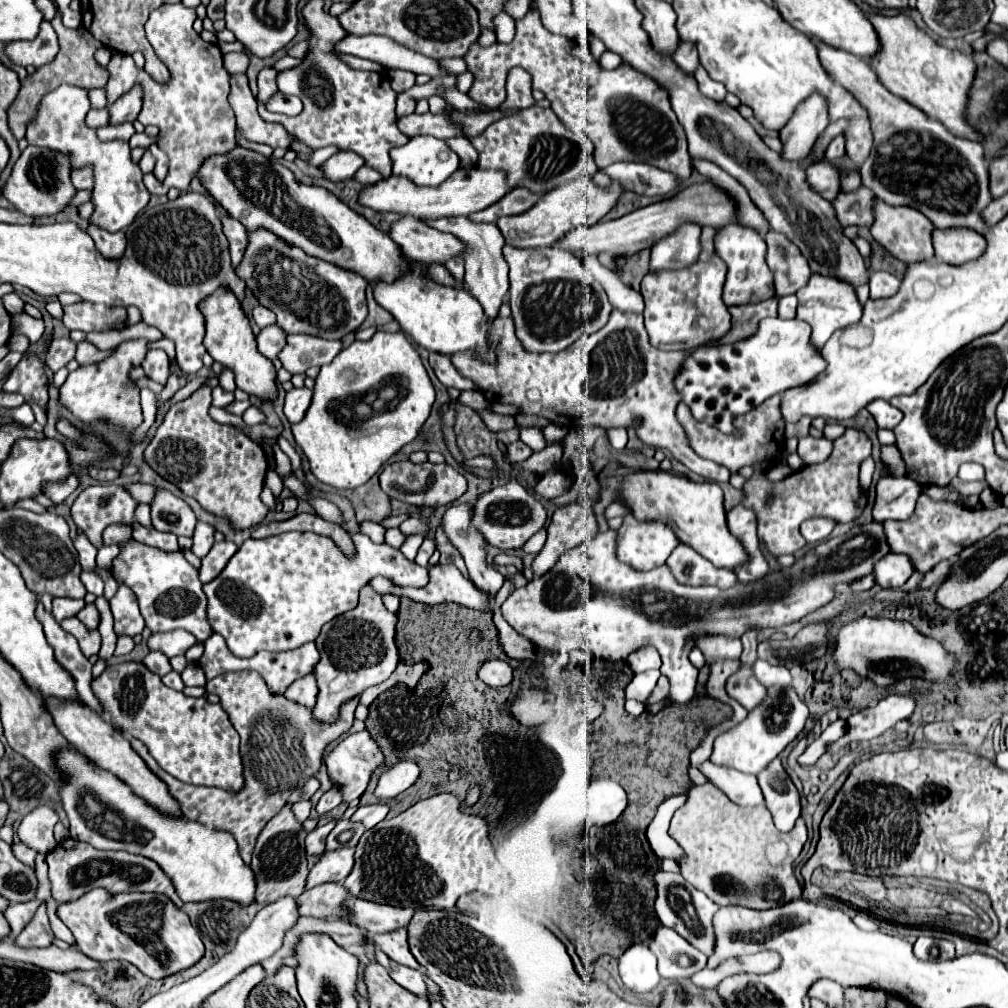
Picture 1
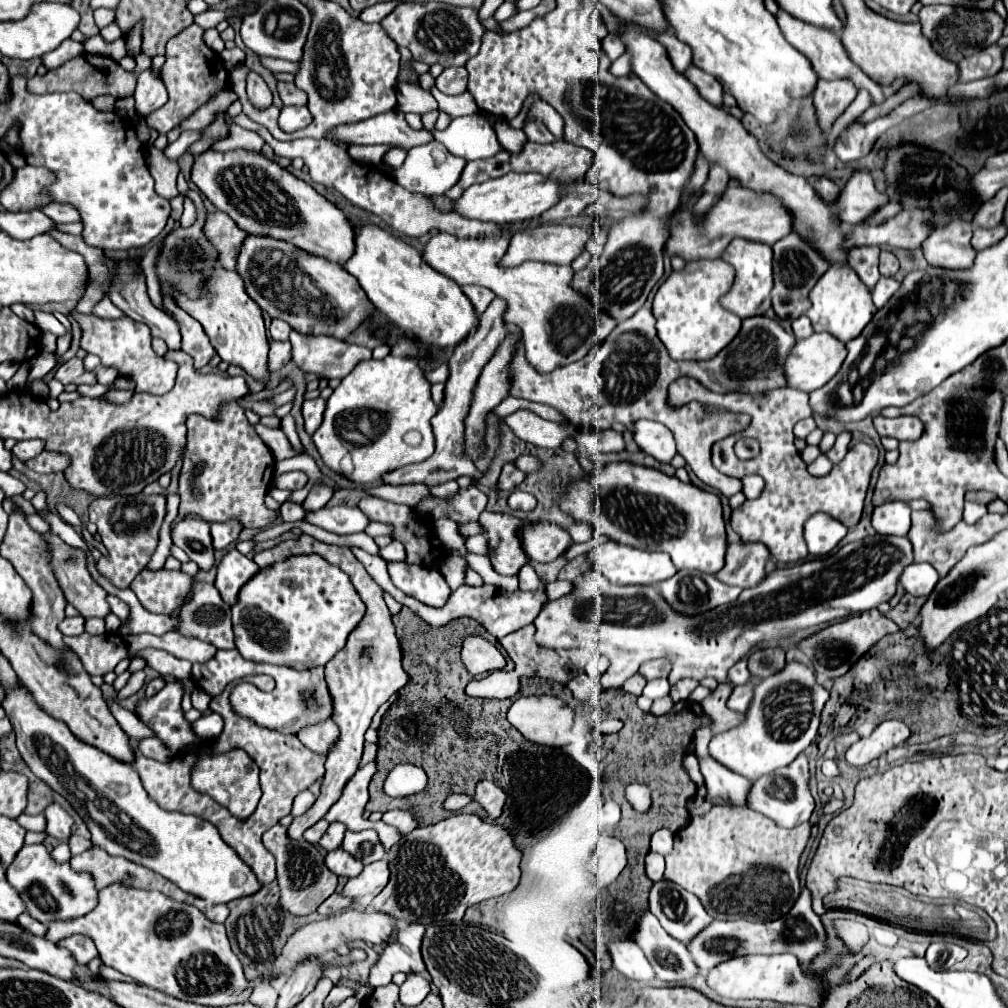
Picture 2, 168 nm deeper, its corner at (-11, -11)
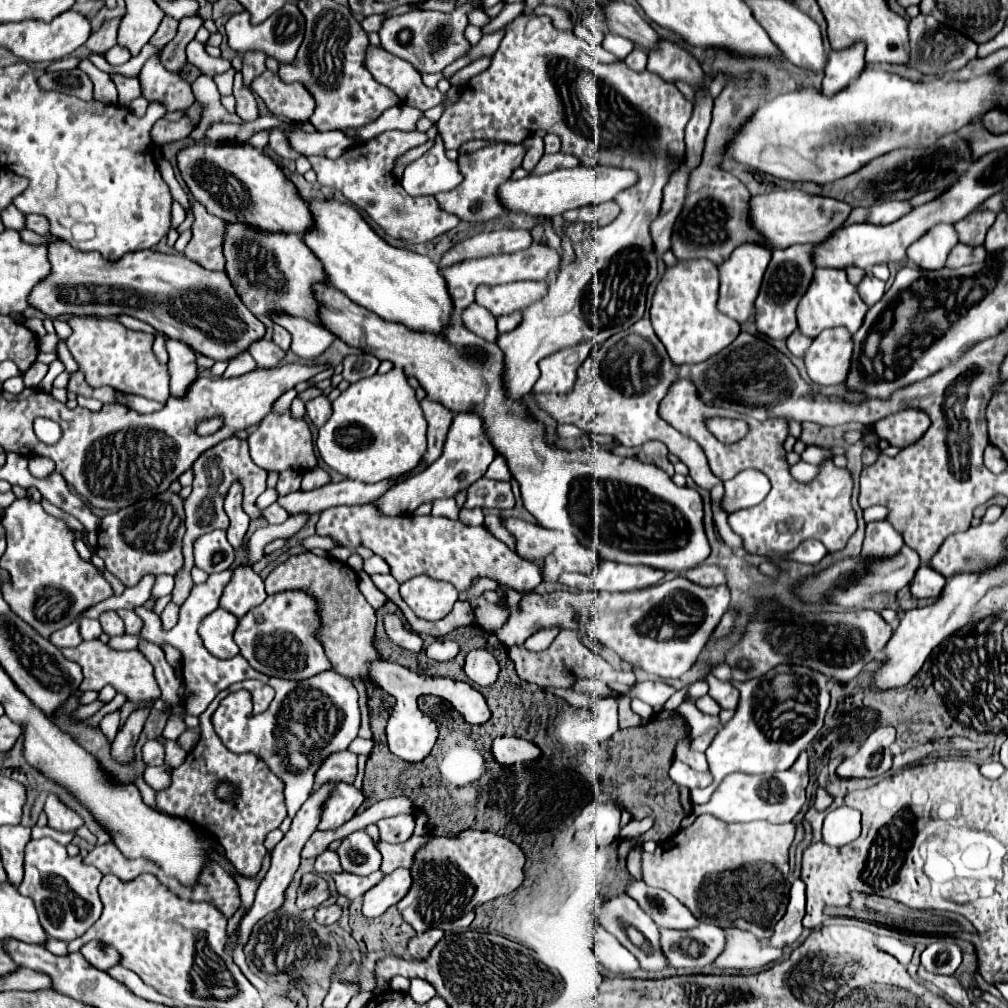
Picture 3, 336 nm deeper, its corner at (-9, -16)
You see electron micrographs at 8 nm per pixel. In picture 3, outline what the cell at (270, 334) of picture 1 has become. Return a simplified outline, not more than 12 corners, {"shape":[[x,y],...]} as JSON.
{"shape":[[272,340],[252,342],[248,352],[258,368],[278,366],[284,350]]}

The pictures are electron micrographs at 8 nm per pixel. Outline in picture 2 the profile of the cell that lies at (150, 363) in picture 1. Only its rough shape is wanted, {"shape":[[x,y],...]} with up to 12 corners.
{"shape":[[76,315],[80,347],[164,395],[178,365],[150,347],[150,327],[130,317]]}

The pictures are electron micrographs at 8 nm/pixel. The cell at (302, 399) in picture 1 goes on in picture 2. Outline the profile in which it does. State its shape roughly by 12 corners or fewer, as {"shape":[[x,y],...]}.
{"shape":[[322,397],[302,403],[304,431],[312,435],[320,423],[326,401]]}

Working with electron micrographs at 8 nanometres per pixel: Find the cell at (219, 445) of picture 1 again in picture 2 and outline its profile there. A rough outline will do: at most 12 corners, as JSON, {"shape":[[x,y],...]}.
{"shape":[[244,409],[188,415],[180,517],[274,523],[274,455]]}

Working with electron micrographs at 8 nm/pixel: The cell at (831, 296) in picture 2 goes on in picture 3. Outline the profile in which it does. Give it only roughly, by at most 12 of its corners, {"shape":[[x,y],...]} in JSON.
{"shape":[[818,268],[802,296],[798,330],[854,334],[868,306],[844,270]]}

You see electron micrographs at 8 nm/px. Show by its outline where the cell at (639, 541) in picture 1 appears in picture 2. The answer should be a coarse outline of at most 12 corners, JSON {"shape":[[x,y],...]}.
{"shape":[[614,541],[590,551],[616,585],[654,585],[676,567],[666,553]]}

